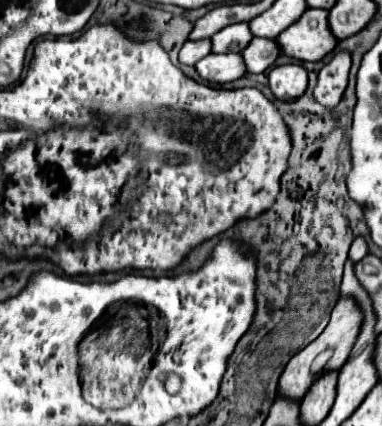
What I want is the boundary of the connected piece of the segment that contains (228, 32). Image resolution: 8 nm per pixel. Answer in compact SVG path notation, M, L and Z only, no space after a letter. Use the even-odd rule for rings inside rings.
M246 22L230 24L212 36L212 52L242 52L252 38L254 36Z

